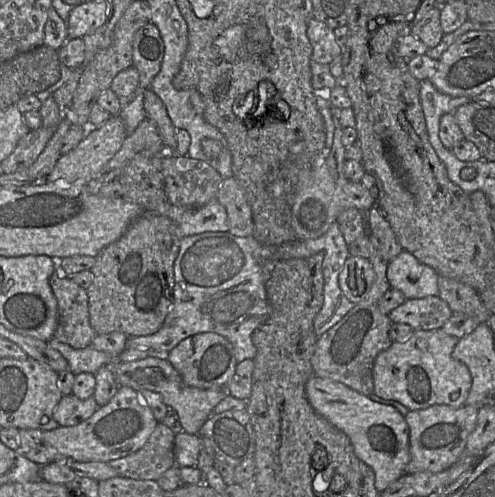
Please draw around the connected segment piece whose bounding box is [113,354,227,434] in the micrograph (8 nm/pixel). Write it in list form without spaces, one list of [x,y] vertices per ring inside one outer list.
[[[151,354],[145,359],[132,362],[115,360],[113,372],[120,386],[130,387],[137,392],[149,390],[159,393],[164,404],[177,413],[182,431],[189,434],[199,433],[201,426],[213,414],[215,406],[227,395],[226,388],[200,389],[186,386],[166,356],[161,354]]]

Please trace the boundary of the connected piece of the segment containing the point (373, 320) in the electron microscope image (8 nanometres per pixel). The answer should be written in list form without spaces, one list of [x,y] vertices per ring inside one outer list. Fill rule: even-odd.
[[[371,246],[369,258],[375,273],[375,281],[367,297],[353,308],[334,326],[318,337],[311,357],[313,375],[340,382],[365,395],[374,393],[372,370],[376,357],[390,347],[389,336],[392,325],[388,315],[383,314],[378,303],[383,295],[391,289],[387,279],[388,261],[384,260]]]

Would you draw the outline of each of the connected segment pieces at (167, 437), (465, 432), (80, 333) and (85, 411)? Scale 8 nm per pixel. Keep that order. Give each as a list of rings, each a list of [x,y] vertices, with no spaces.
[[[158,422],[142,448],[133,454],[109,461],[119,476],[134,480],[155,480],[167,470],[175,467],[175,433]]]
[[[433,405],[423,410],[409,411],[405,421],[409,428],[410,461],[405,474],[441,472],[461,458],[467,437],[475,429],[479,406],[462,405],[453,408]]]
[[[58,270],[50,277],[50,285],[58,303],[58,325],[53,338],[75,349],[91,346],[97,335],[89,319],[89,298],[87,290],[79,286],[72,276]]]
[[[64,395],[53,410],[53,418],[60,426],[74,426],[90,418],[98,408],[94,396],[82,400]]]

